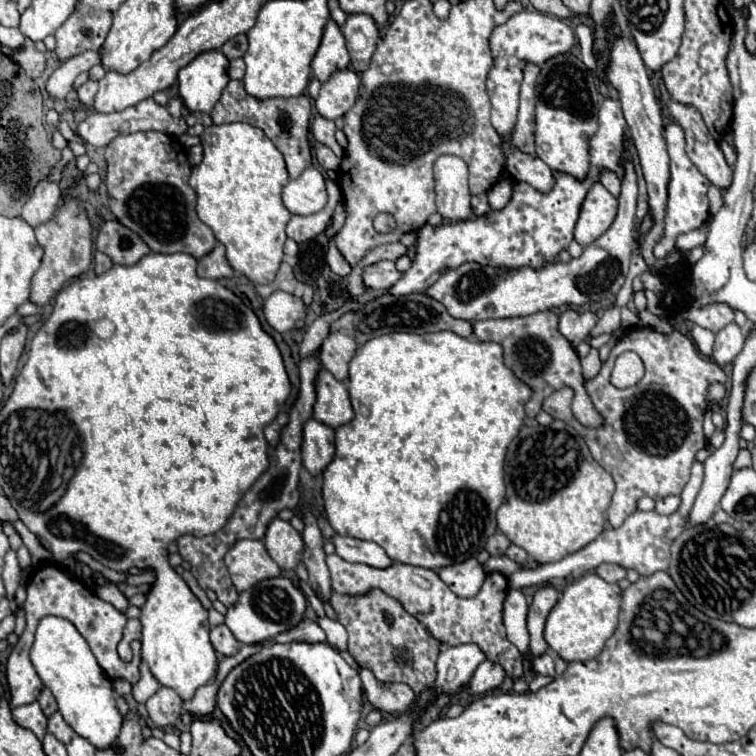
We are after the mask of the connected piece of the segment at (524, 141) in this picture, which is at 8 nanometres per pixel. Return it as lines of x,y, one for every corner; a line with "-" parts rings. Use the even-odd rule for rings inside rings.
526,65
524,67
524,81
520,87
520,111
518,111
518,123
512,133
512,143
534,155
534,81
540,73
538,65

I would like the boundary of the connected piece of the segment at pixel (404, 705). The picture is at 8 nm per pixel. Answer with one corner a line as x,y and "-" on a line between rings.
362,667
360,679
362,679
366,699
382,713
404,713
412,707
412,703
416,699
414,691
408,685
376,681
376,677
370,669

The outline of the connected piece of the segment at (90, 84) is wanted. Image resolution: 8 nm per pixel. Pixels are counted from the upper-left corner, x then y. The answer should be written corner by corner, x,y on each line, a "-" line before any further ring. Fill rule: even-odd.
86,81
82,87
78,87
76,89
78,91
78,99
80,99
80,103
84,105
84,107
90,107
92,105
92,99
94,99
94,95
96,95
96,91
98,91
98,81

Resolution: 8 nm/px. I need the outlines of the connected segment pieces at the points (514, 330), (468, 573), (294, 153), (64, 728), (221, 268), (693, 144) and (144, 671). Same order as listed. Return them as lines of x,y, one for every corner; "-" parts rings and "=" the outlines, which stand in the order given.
552,311
534,313
528,317
512,317
512,319
490,319
490,321
476,321
474,335
480,341
492,341
502,345
504,349
504,365
524,383
532,389
532,397
526,403
526,415
536,417
536,413
542,409
542,401
562,389
572,387
576,393
580,393
580,419
584,415
594,415
594,409
590,405
590,399
582,387
584,377
580,369
580,359
574,353
574,347
564,339
558,331
558,315
=
470,557
468,561
462,561
460,565
442,567
438,575
458,597
474,597
484,583
486,571
474,557
=
230,81
228,87
222,91
220,101
216,103
214,111
210,113
214,119
214,125
224,125
224,123
234,123
242,121
248,125
256,125
258,129
264,131
264,135
278,147
278,151
286,159
286,167
290,177
298,177
306,167
312,163
312,153
310,153
310,143
308,143
308,125
310,125
310,115
312,115
312,105
306,95
300,97
290,97
290,99
254,99
244,91
242,81
=
58,711
48,719
48,733
52,733
54,737
58,737
64,745
70,743
70,739
74,737
72,727
64,721
64,717
62,717
=
216,243
216,247
208,255
198,259
196,273
200,277
206,277
206,279
222,279
222,277
234,275
232,267
228,265
228,261
224,257
224,245
222,243
=
676,101
668,103
668,111
686,131
686,153
690,161
718,189
728,189
728,185
732,185
732,167
726,163
718,141
706,131
700,113
694,107
=
140,661
140,681
134,685
134,691
132,691
134,699
138,703
146,703
146,699
152,693
156,693
158,689
160,689
160,683
154,679
154,675
148,669
148,665
144,661

